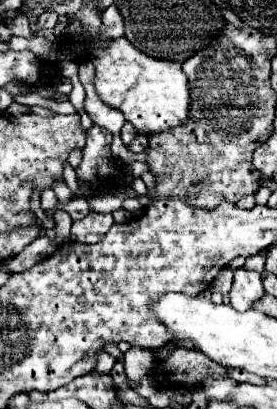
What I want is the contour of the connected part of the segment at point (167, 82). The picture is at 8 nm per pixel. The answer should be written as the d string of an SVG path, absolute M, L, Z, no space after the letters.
M125 37L111 41L107 49L93 49L91 57L95 65L95 91L99 99L121 111L127 121L143 135L165 131L181 125L189 117L189 83L181 69L181 61L153 59L137 51Z

